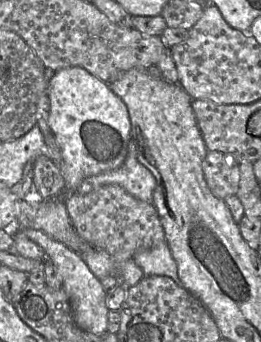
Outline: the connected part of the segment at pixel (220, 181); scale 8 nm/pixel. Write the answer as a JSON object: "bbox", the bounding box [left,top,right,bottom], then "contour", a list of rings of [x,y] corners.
{"bbox":[203,151,240,200],"contour":[[[209,151],[203,162],[203,172],[211,192],[225,200],[237,195],[240,182],[239,161],[232,155]]]}

